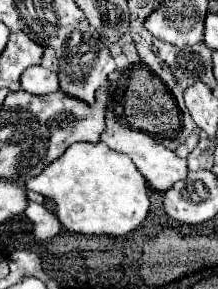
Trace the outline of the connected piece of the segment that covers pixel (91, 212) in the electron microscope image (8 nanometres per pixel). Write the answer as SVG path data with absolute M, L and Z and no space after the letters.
M73 143L51 167L27 183L27 189L51 199L57 207L59 223L83 235L127 235L137 229L149 211L145 179L135 163L111 151L105 143Z

